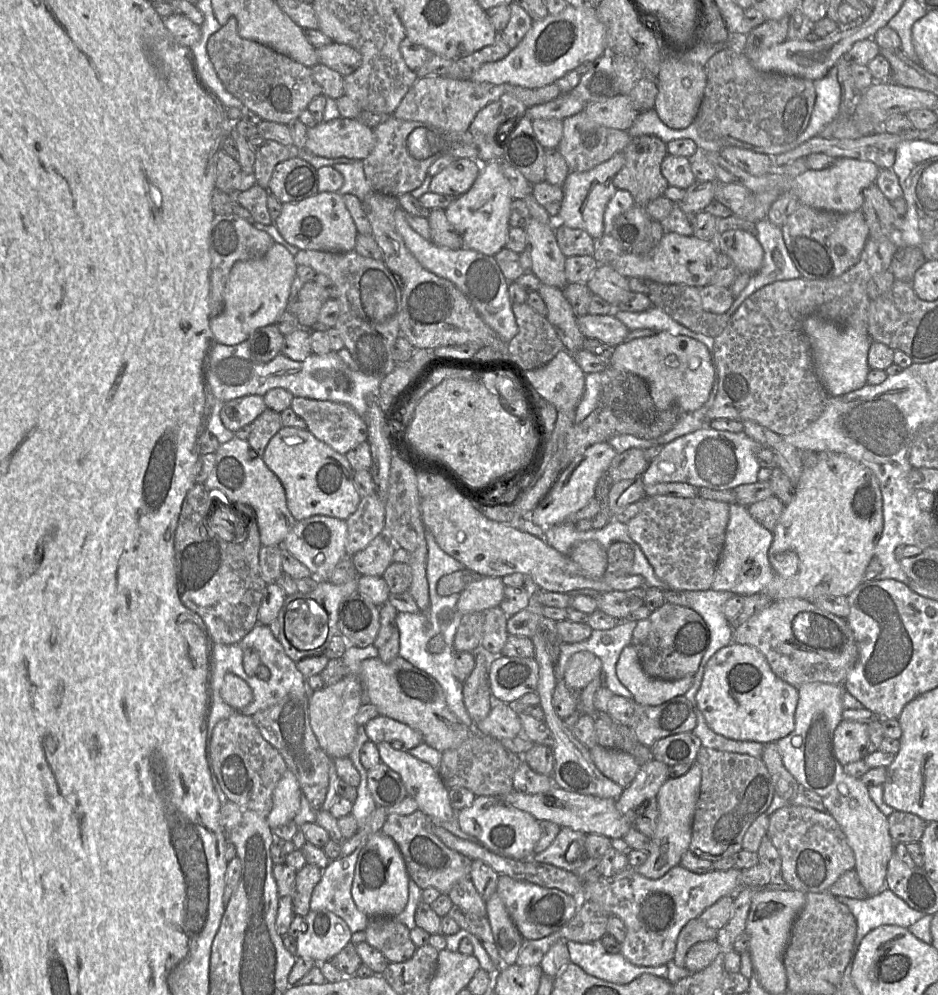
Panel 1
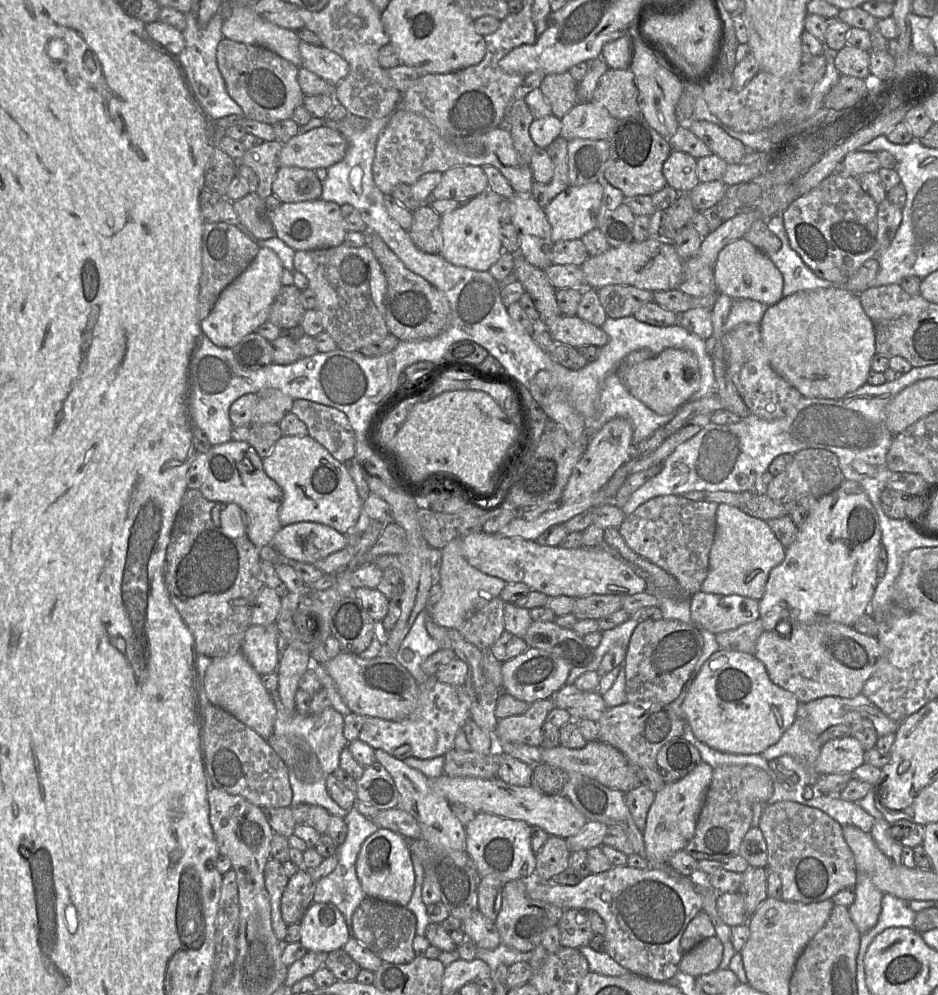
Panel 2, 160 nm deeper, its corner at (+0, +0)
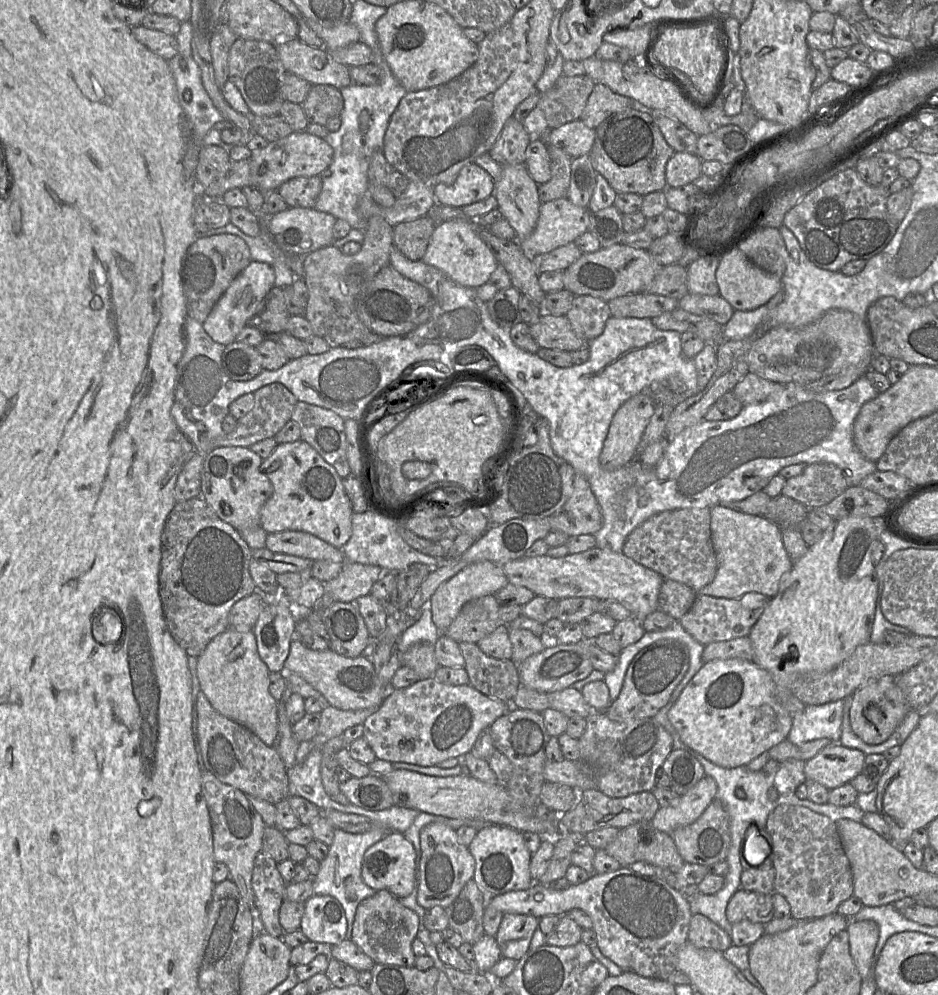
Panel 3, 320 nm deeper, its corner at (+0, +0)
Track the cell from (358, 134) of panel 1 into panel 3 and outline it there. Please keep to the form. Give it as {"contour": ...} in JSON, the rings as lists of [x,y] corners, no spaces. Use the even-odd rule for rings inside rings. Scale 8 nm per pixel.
{"contour":[[[305,131],[293,132],[276,141],[269,142],[265,148],[251,151],[248,159],[253,186],[262,192],[277,191],[286,181],[295,177],[321,176],[333,161],[334,150],[324,138],[309,134]]]}

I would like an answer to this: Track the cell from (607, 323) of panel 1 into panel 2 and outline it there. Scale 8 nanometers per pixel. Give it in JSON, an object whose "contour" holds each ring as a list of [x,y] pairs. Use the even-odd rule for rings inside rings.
{"contour":[[[561,315],[548,331],[555,343],[563,343],[575,348],[585,345],[604,346],[608,336],[601,327],[589,323],[577,315]]]}

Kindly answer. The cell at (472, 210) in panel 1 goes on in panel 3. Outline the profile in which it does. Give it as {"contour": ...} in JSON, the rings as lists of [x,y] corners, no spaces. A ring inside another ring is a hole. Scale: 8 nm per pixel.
{"contour":[[[459,218],[437,224],[422,261],[441,270],[455,283],[477,288],[488,282],[498,266],[498,261],[479,236],[474,220]]]}

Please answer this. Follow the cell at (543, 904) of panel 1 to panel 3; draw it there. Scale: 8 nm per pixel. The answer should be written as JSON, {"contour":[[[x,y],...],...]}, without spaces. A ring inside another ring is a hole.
{"contour":[[[503,915],[495,935],[502,957],[520,960],[530,949],[535,930],[539,927],[539,918],[533,915]]]}

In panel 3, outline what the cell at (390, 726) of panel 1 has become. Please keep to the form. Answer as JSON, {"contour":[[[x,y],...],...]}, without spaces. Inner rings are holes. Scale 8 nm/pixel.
{"contour":[[[434,677],[419,680],[401,689],[390,689],[383,702],[362,724],[363,735],[376,758],[391,763],[404,762],[419,766],[435,766],[449,758],[462,758],[471,752],[479,734],[510,710],[511,703],[482,694],[471,685],[447,685]]]}

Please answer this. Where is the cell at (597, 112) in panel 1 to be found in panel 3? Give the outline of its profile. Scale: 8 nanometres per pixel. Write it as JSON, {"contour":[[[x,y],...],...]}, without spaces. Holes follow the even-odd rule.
{"contour":[[[580,119],[551,129],[546,144],[558,147],[572,158],[588,155],[595,139],[595,129],[585,125]]]}

